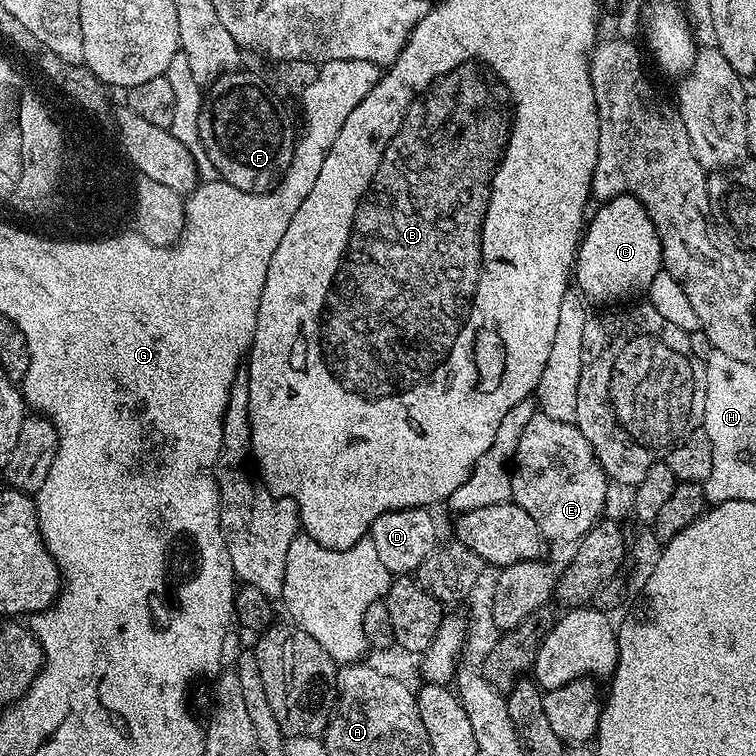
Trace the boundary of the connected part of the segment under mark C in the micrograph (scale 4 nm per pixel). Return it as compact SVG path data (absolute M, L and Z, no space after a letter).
M616 196L612 200L603 201L599 207L593 216L591 213L581 235L580 246L576 249L575 287L589 301L635 301L640 298L635 296L643 292L645 295L651 289L654 278L662 271L664 259L658 230L642 202L633 196Z

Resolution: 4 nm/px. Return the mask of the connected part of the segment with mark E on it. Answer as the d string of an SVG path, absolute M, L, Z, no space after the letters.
M543 414L531 416L526 422L526 430L522 430L522 438L518 438L518 450L512 468L512 500L519 508L526 510L526 514L530 514L534 522L538 522L538 530L545 541L557 540L560 544L570 543L569 545L579 542L605 515L608 484L610 485L609 476L597 462L590 442L586 442L575 423L567 424Z

